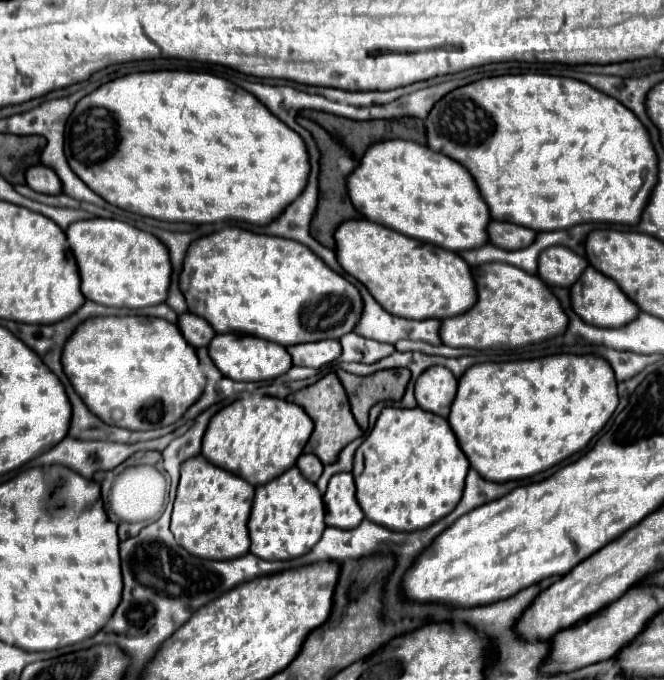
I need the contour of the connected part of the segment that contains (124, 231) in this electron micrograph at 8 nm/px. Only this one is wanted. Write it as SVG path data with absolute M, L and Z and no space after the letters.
M90 218L68 226L66 240L76 258L86 300L116 308L144 308L166 300L172 264L166 246L156 236L120 220Z

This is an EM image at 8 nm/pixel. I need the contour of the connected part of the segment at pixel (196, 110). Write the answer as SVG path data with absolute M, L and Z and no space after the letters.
M154 70L154 72L134 72L120 76L116 80L110 80L84 96L74 112L70 114L66 122L66 158L70 168L76 172L90 190L94 190L98 196L102 196L108 204L118 206L122 210L166 220L166 222L190 222L190 224L212 224L220 220L234 220L234 222L250 222L250 224L266 224L272 222L278 216L278 210L290 202L290 198L296 198L302 192L302 186L306 184L306 172L310 170L308 158L306 158L306 146L302 146L302 138L294 134L290 128L286 128L284 122L278 122L262 102L258 102L250 92L242 90L240 86L234 86L232 82L220 78L220 76L205 70Z

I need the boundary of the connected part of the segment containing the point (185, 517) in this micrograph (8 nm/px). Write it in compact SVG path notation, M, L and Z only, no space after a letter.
M202 454L180 466L180 484L172 510L172 534L176 542L198 558L230 560L248 552L248 516L254 500L254 486L244 478L220 470Z

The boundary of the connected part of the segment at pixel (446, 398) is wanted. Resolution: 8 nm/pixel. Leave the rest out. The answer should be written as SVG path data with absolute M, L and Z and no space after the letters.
M432 366L416 380L416 400L422 410L434 412L442 418L448 416L458 380L444 366Z

